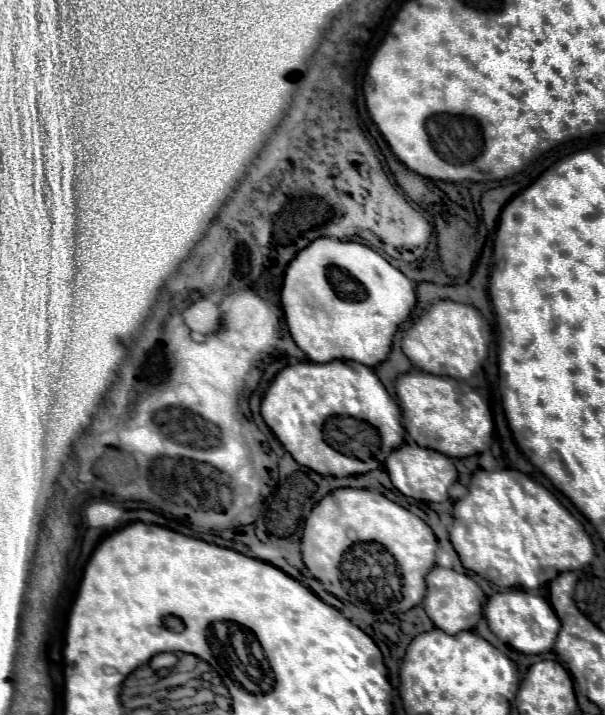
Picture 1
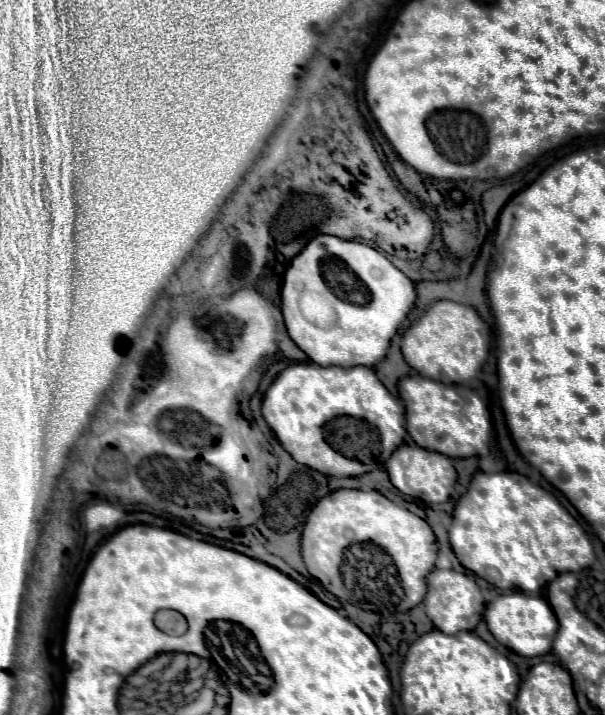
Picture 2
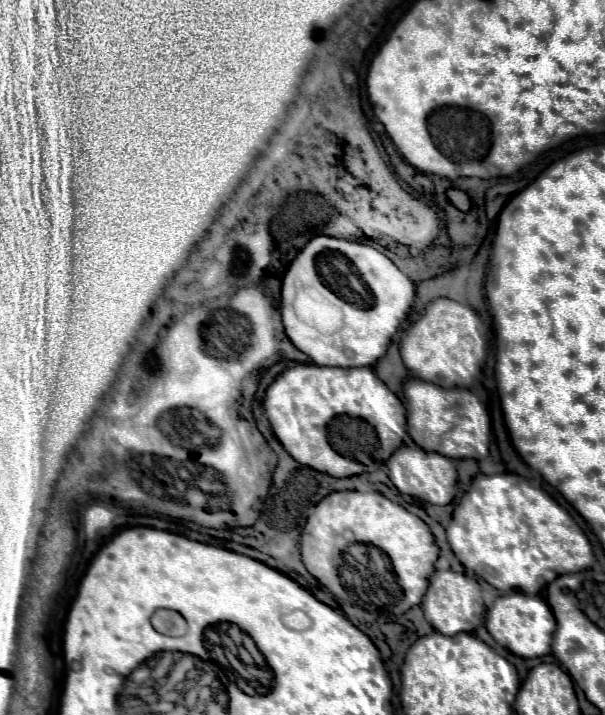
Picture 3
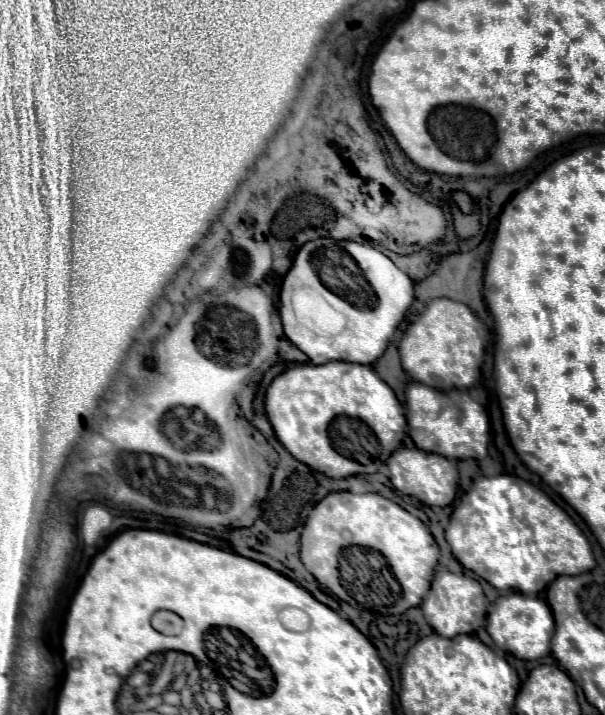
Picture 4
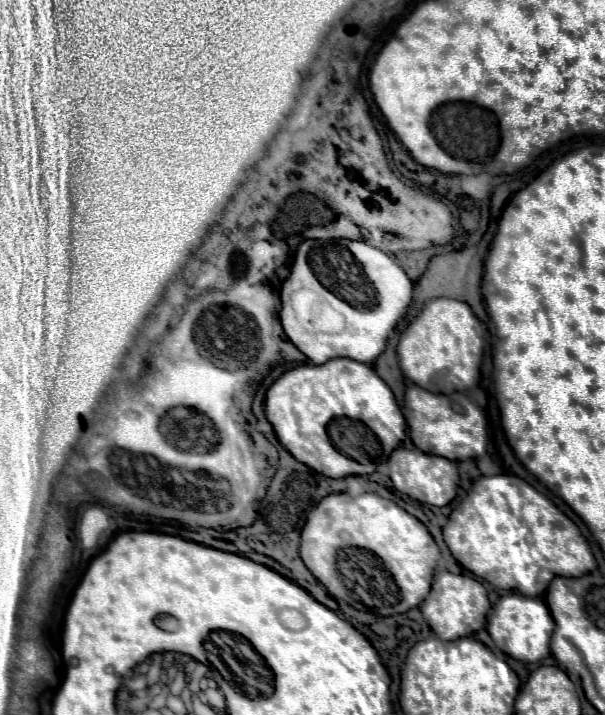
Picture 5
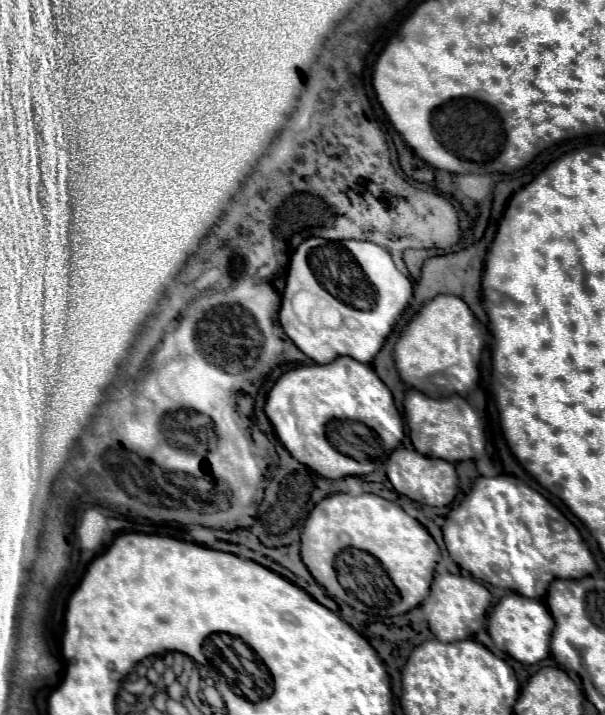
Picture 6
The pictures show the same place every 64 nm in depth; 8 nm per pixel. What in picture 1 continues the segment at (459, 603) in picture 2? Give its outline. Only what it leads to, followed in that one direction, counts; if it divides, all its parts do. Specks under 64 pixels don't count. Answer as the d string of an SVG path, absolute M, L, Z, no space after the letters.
M434 566L432 572L428 572L428 576L426 576L426 584L428 584L428 592L426 592L422 606L436 628L444 630L446 634L458 634L462 630L474 630L478 620L482 618L484 592L470 576L458 574L458 572L448 570L448 568Z

